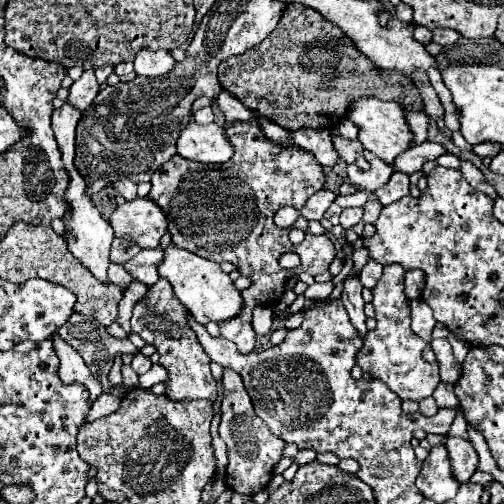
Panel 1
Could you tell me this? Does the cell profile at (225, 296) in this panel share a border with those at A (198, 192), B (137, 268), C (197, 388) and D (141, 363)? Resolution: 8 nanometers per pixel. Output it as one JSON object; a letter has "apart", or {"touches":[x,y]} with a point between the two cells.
{"A":{"touches":[195,253]},"B":{"touches":[159,263]},"C":{"touches":[175,294]},"D":"apart"}

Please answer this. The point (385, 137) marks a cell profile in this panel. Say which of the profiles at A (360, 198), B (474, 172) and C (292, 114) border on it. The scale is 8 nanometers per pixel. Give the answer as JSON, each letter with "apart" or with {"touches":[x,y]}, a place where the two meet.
{"A":"apart","B":"apart","C":{"touches":[375,97]}}

